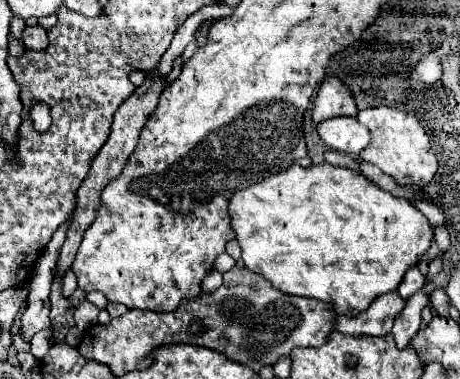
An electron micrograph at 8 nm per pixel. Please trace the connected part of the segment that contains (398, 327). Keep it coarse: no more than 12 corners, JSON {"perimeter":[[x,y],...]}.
{"perimeter":[[417,291],[405,301],[391,329],[399,349],[417,335],[431,297]]}

